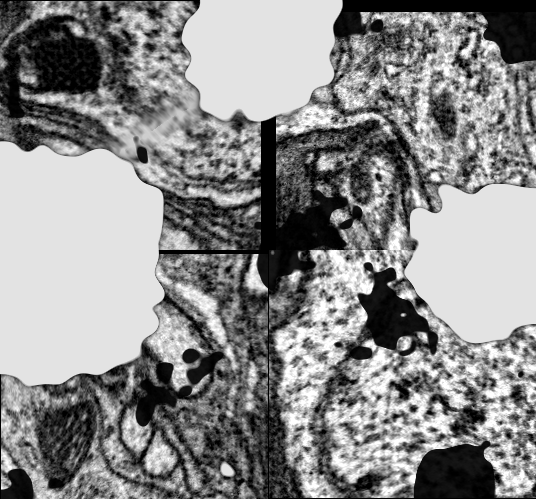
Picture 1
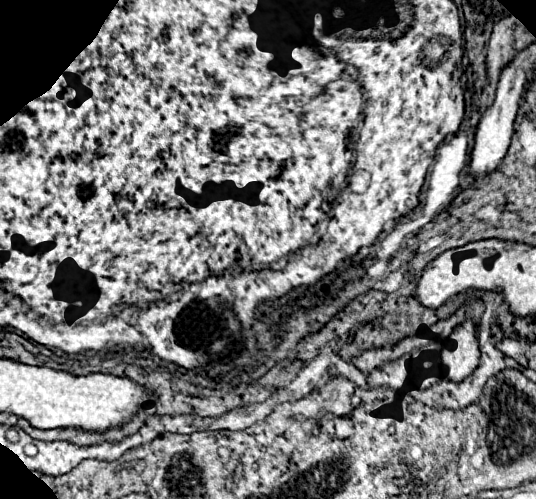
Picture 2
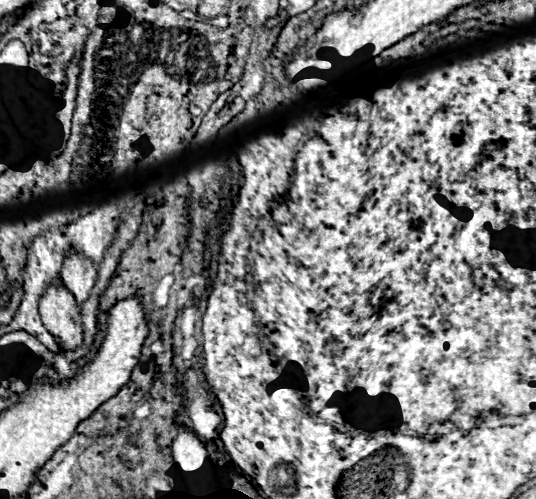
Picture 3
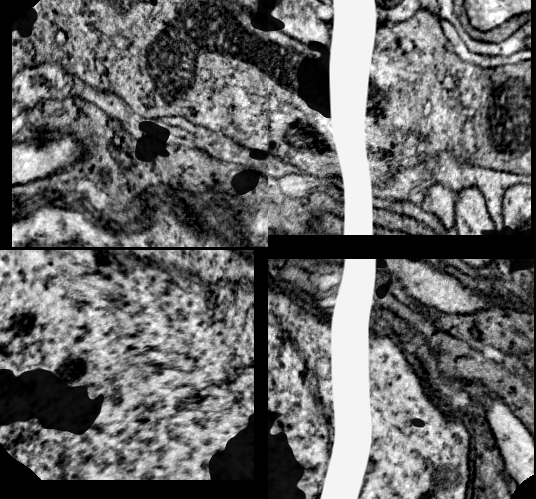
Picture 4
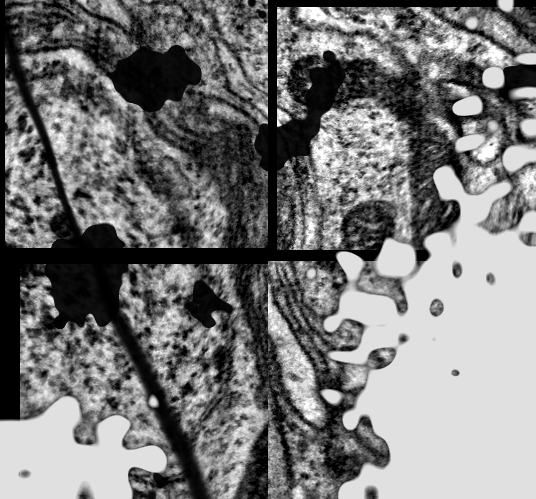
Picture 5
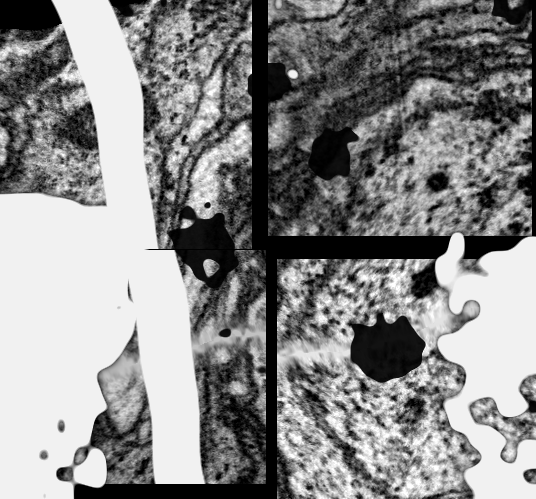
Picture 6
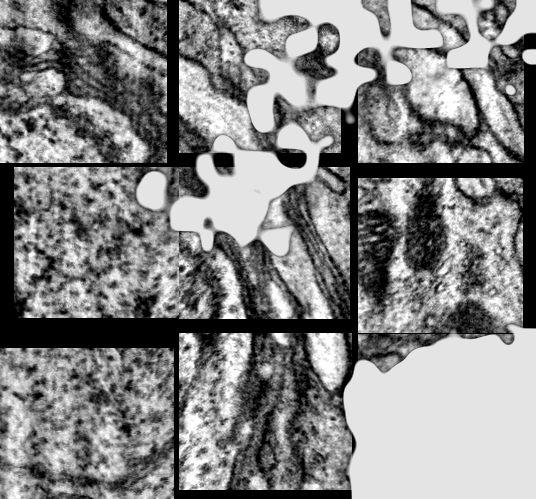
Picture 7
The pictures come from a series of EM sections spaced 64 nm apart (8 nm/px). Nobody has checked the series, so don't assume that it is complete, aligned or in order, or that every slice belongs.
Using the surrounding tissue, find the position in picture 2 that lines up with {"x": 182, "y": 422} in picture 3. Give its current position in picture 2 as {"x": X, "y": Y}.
{"x": 474, "y": 164}

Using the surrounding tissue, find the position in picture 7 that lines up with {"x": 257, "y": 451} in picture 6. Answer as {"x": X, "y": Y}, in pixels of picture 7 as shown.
{"x": 261, "y": 439}

